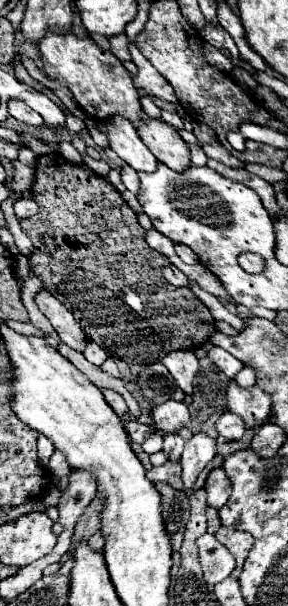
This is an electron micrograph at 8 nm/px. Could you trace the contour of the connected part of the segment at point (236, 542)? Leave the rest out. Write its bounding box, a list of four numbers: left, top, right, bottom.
[214,528,254,578]

